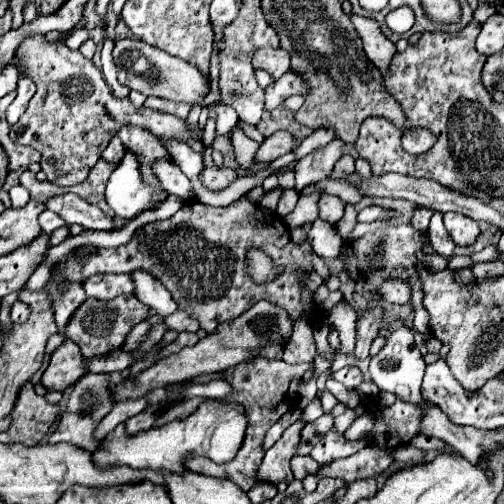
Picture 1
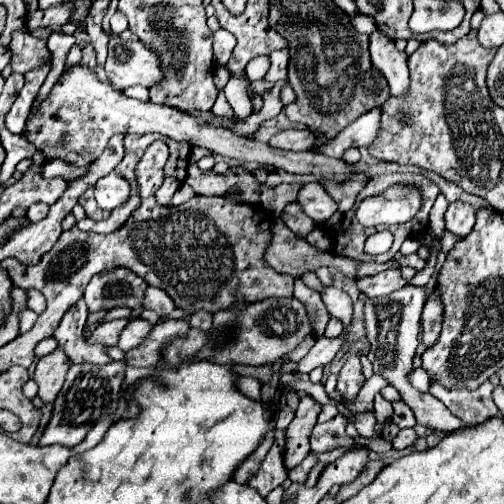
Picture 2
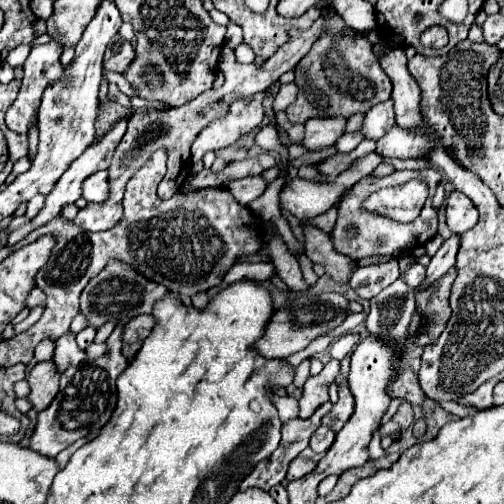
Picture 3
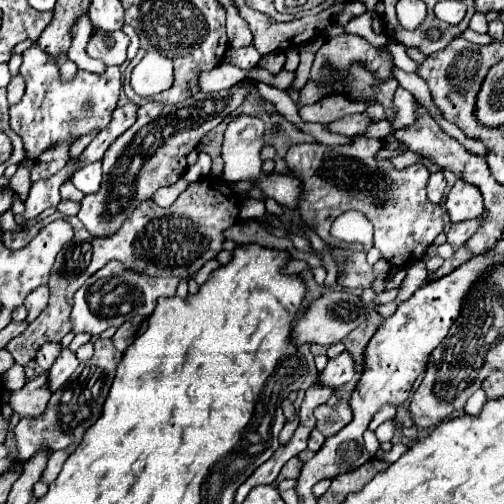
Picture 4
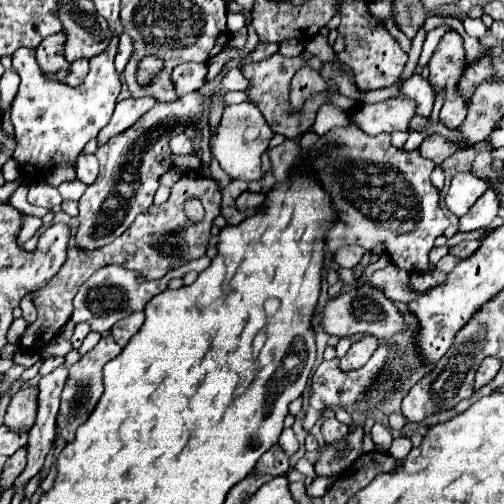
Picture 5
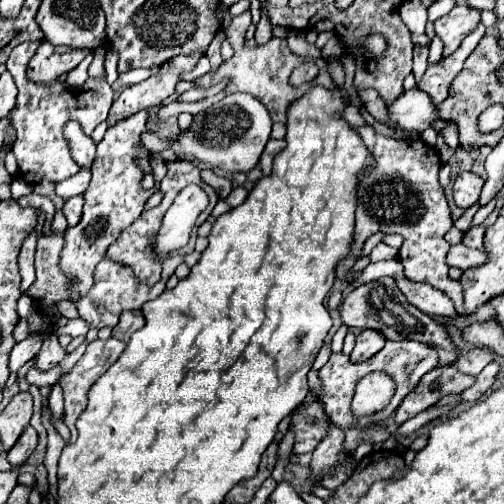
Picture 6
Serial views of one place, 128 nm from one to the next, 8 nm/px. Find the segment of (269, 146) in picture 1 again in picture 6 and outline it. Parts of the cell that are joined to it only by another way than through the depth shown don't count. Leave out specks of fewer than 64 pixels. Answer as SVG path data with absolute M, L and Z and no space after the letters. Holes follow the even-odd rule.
M418 88L406 90L392 106L388 106L388 112L392 128L400 126L406 130L424 132L426 128L432 128L434 120L438 120L438 106Z

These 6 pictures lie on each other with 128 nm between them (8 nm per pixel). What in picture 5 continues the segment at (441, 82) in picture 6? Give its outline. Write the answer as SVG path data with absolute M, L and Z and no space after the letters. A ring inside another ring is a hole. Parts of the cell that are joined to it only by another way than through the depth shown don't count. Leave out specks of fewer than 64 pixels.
M466 18L464 20L464 30L466 30L466 34L470 34L470 36L474 36L474 38L482 38L484 34L486 34L486 26L484 26L484 22L478 18L478 20L472 20L472 18ZM414 74L410 80L404 82L402 94L416 100L418 116L430 116L432 106L434 106L434 98L436 98L436 90L432 88L432 84L426 78Z

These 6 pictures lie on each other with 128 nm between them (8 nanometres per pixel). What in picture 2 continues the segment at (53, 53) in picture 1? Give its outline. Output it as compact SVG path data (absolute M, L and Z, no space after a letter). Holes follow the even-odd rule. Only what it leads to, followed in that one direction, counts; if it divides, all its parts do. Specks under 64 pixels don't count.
M84 64L72 66L72 72L68 72L68 76L62 74L60 82L56 82L56 86L48 94L48 98L40 104L38 112L30 114L30 118L26 122L24 136L28 140L32 140L32 144L36 148L40 148L40 144L56 144L56 140L60 140L60 136L64 136L64 132L68 132L68 144L64 144L64 148L52 148L52 152L48 154L48 160L62 158L62 160L72 162L76 166L86 166L88 162L96 160L104 152L108 140L114 134L158 132L158 134L164 134L168 138L186 140L192 146L204 146L220 156L236 158L240 162L254 164L254 166L272 166L276 170L284 168L286 172L316 174L322 180L336 180L336 182L346 180L346 176L350 174L350 170L346 168L346 164L342 160L328 158L328 156L318 154L314 150L290 152L290 150L272 148L270 144L262 144L254 138L236 136L230 130L216 130L210 126L200 126L200 124L196 124L196 120L190 114L180 112L176 108L128 98L120 90L110 86L108 82L100 82L96 78L96 74Z

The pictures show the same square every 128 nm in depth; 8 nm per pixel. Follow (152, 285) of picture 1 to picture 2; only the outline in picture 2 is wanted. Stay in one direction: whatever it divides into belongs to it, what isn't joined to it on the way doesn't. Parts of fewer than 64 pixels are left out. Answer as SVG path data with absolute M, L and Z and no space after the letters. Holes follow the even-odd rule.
M150 286L150 288L148 288L148 292L146 292L144 308L154 310L156 314L164 316L164 313L172 312L176 306L174 301L166 292L164 292L164 290L160 290L160 288L152 288L152 286Z

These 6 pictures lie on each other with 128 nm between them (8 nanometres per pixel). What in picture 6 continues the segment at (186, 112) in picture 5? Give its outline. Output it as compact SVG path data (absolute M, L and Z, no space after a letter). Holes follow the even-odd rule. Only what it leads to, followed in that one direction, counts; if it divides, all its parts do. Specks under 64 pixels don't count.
M138 112L128 120L120 120L112 128L108 128L104 138L98 142L96 160L92 164L92 180L84 194L86 204L82 220L74 228L66 230L64 248L60 250L58 266L66 276L72 278L72 296L68 298L70 304L76 304L90 292L90 288L94 286L94 270L106 256L108 246L142 214L144 202L154 194L154 190L144 190L140 186L142 170L134 162L134 146L140 142L140 134L148 130L146 120L146 112Z

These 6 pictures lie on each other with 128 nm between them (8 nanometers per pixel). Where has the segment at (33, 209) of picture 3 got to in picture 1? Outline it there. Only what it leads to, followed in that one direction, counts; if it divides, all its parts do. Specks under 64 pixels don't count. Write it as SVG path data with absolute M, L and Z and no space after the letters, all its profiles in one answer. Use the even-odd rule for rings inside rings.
M44 210L44 212L38 216L38 222L40 222L40 226L42 226L44 232L54 232L56 228L60 228L60 226L66 224L60 216L56 216L56 212L50 212L50 210Z

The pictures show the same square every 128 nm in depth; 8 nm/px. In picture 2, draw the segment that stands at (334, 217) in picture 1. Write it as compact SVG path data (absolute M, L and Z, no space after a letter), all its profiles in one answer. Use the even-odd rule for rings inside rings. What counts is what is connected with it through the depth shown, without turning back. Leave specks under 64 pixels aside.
M310 182L310 184L304 184L300 190L298 190L298 196L296 196L296 202L302 206L304 214L310 216L312 220L316 220L318 224L320 222L326 222L334 212L336 212L336 202L330 198L330 194L322 188L320 182Z

